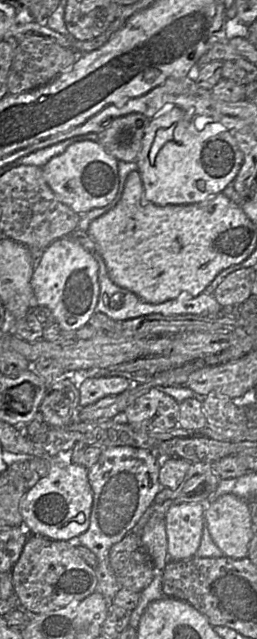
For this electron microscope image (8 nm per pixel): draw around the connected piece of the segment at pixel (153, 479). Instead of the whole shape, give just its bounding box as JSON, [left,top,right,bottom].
[68,446,163,602]

